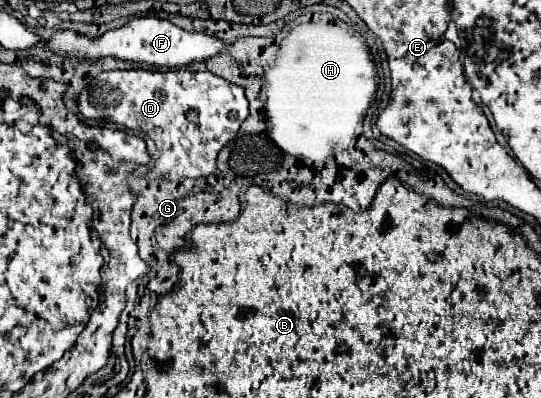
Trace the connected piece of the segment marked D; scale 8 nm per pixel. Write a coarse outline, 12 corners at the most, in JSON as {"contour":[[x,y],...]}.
{"contour":[[190,70],[98,74],[86,120],[148,136],[146,180],[208,178],[244,88]]}

